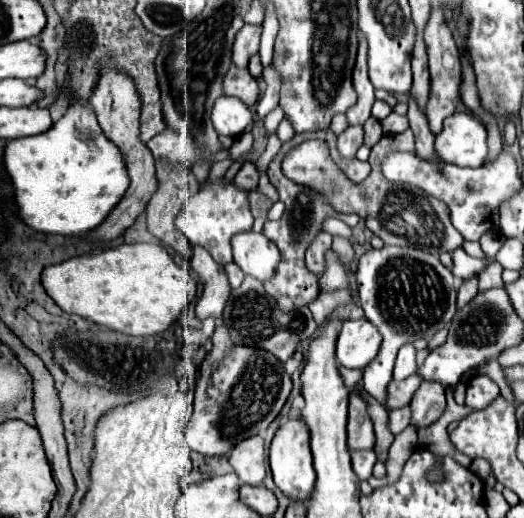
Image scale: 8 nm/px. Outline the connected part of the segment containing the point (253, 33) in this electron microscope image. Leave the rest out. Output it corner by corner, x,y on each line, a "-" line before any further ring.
245,24
235,36
231,64
237,68
247,68
249,58
259,52
259,38
261,38
261,26

